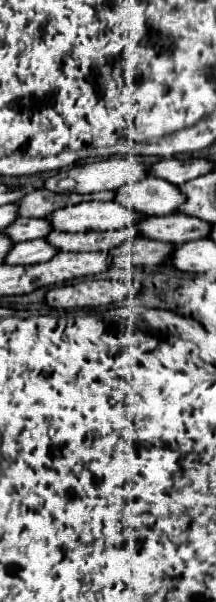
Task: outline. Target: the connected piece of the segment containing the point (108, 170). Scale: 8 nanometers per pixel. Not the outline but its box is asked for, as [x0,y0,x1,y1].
[45,156,149,194]

